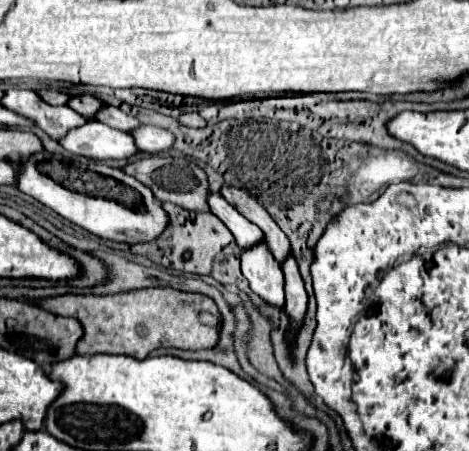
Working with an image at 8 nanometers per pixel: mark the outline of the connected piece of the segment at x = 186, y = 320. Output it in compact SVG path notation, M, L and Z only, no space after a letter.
M154 287L154 289L140 289L132 293L118 293L108 297L96 297L96 295L64 295L54 299L44 299L42 307L64 317L74 317L82 323L86 329L86 335L78 341L78 355L130 355L136 359L146 359L150 351L160 347L176 347L176 349L212 349L218 345L220 339L220 327L222 327L222 315L216 307L216 303L198 293L184 293L172 287Z

